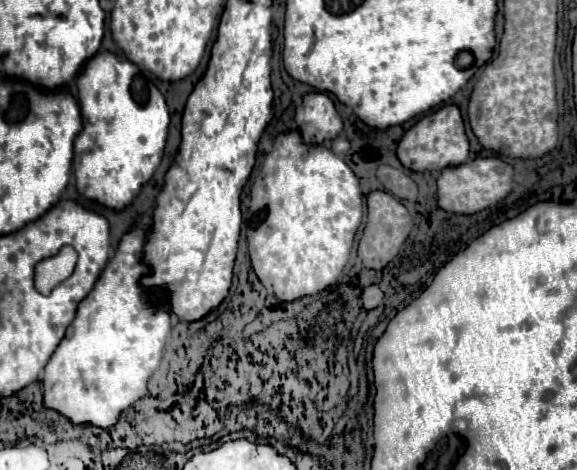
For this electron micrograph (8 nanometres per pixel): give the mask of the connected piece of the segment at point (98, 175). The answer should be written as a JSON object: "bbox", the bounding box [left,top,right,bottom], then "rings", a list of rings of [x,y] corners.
{"bbox":[74,52,170,212],"rings":[[[98,52],[94,58],[90,58],[80,76],[76,78],[76,88],[78,88],[78,104],[82,112],[82,132],[78,134],[74,142],[74,176],[76,176],[76,188],[78,192],[108,208],[114,212],[120,212],[132,204],[140,188],[152,178],[154,170],[158,168],[164,146],[166,146],[166,136],[168,136],[168,124],[170,124],[170,114],[164,96],[156,88],[140,68],[128,60],[118,60],[110,52]]]}

